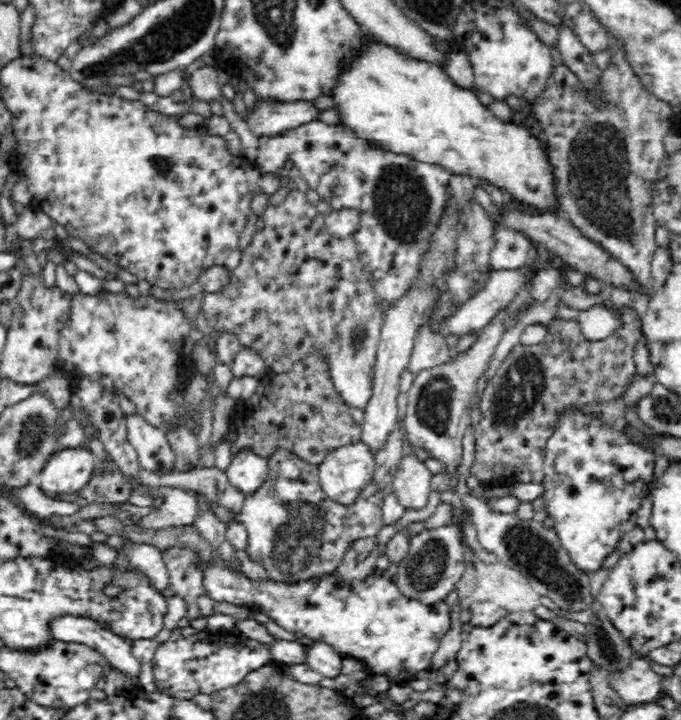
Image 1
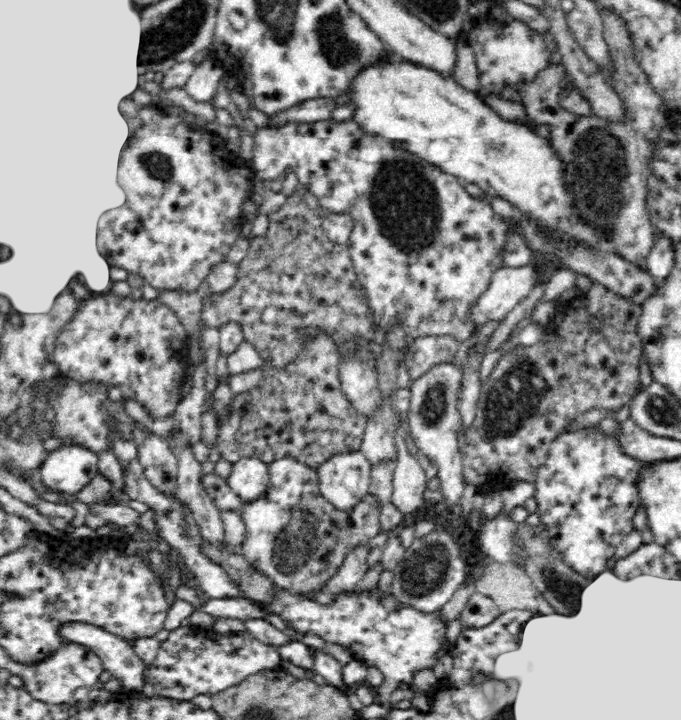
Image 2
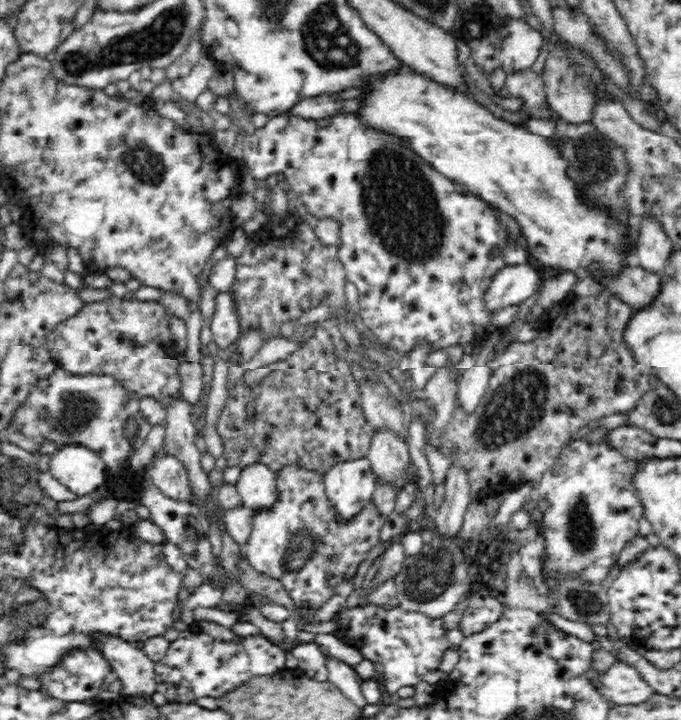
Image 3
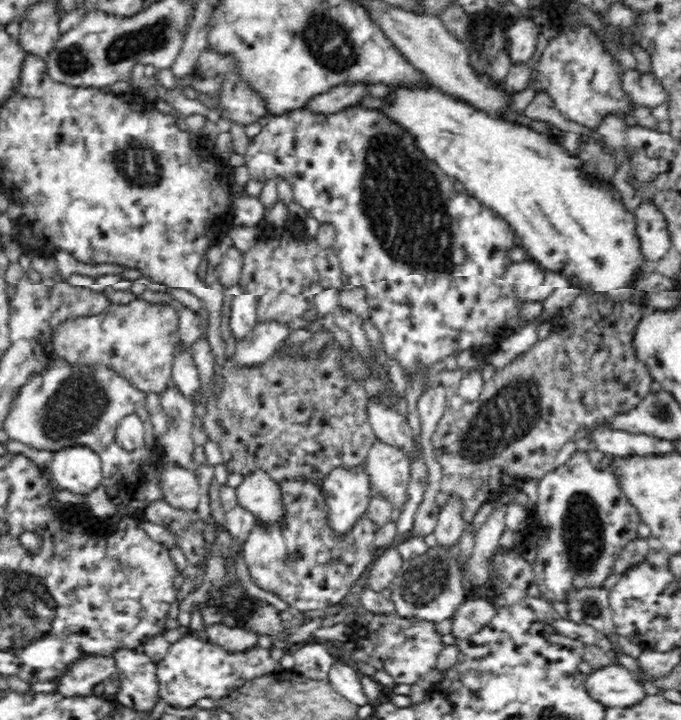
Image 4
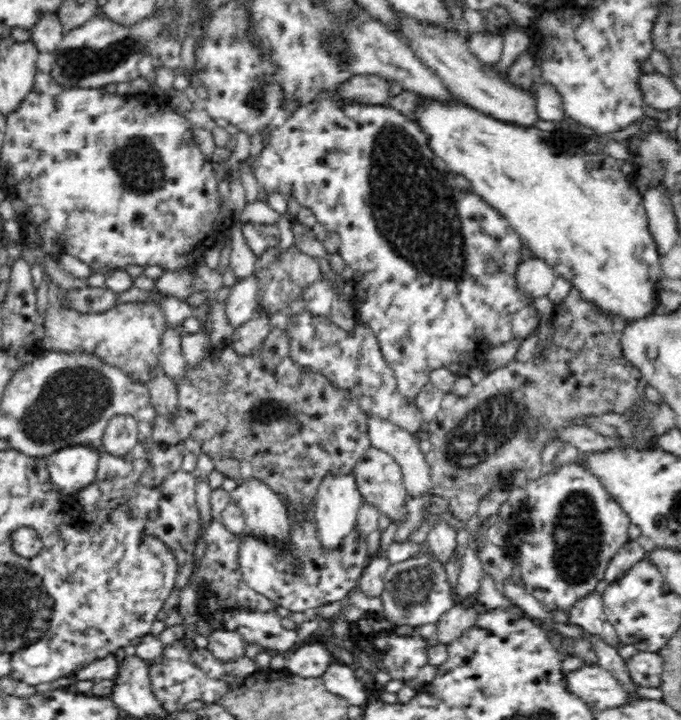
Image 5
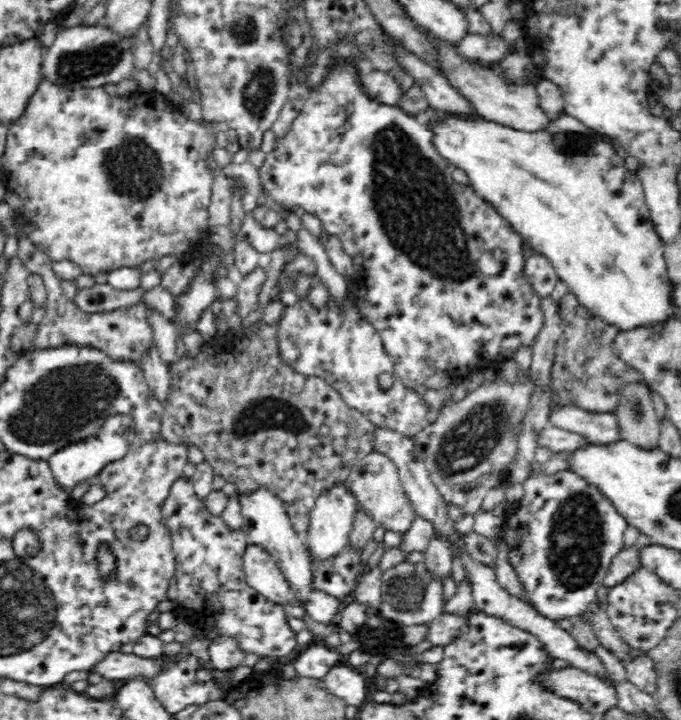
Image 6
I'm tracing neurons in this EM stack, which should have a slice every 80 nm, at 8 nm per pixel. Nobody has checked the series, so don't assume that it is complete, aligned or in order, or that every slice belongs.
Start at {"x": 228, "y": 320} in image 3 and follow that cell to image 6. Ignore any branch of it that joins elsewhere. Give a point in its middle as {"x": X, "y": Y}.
{"x": 247, "y": 298}

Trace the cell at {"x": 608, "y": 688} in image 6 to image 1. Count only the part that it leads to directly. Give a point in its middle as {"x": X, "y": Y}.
{"x": 638, "y": 684}

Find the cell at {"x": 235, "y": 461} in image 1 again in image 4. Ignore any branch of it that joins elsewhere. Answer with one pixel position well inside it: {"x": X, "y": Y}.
{"x": 258, "y": 493}

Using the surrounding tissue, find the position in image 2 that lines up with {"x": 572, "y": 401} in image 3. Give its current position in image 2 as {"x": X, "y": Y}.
{"x": 565, "y": 401}

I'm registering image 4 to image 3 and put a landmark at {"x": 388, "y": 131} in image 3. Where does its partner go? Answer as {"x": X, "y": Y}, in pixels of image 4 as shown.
{"x": 388, "y": 130}

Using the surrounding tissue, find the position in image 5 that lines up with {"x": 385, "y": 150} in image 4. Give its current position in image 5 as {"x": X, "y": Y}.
{"x": 392, "y": 151}

